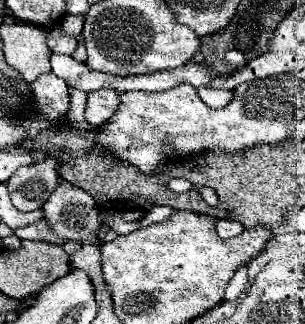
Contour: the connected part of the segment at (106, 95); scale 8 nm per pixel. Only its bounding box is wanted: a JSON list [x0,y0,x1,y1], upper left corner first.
[84,89,118,127]

